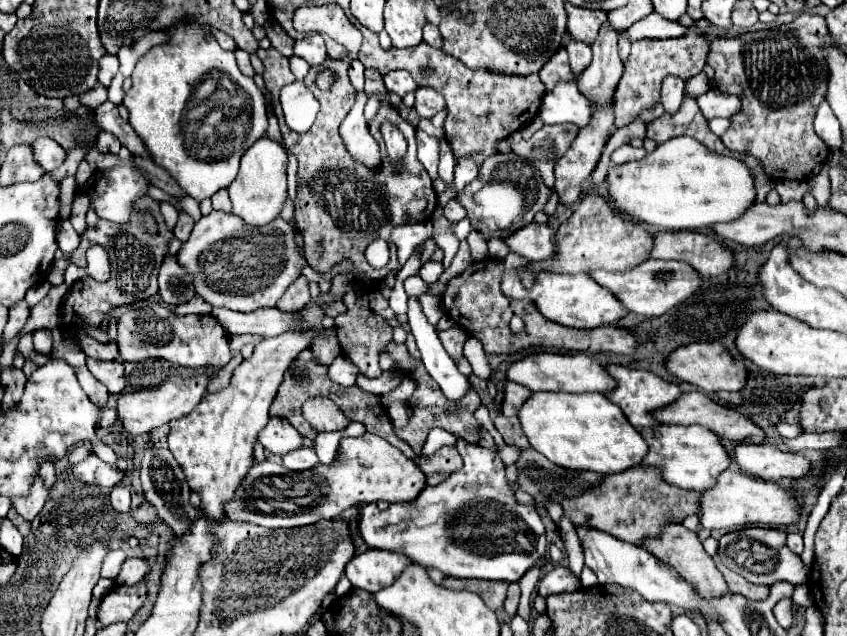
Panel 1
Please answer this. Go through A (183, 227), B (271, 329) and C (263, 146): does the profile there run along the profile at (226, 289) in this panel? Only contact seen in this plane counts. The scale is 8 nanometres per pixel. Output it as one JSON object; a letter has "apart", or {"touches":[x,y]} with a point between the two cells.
{"A":{"touches":[189,234]},"B":{"touches":[242,311]},"C":{"touches":[252,225]}}

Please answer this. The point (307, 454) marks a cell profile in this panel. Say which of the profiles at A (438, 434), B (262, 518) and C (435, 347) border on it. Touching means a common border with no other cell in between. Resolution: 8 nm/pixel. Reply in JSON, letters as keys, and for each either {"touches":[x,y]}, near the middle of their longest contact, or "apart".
{"A":"apart","B":{"touches":[306,470]},"C":"apart"}

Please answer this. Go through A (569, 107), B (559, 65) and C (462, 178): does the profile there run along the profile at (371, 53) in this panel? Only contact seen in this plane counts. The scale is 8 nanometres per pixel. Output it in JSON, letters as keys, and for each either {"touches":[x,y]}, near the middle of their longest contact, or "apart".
{"A":{"touches":[541,104]},"B":{"touches":[541,81]},"C":{"touches":[471,159]}}

